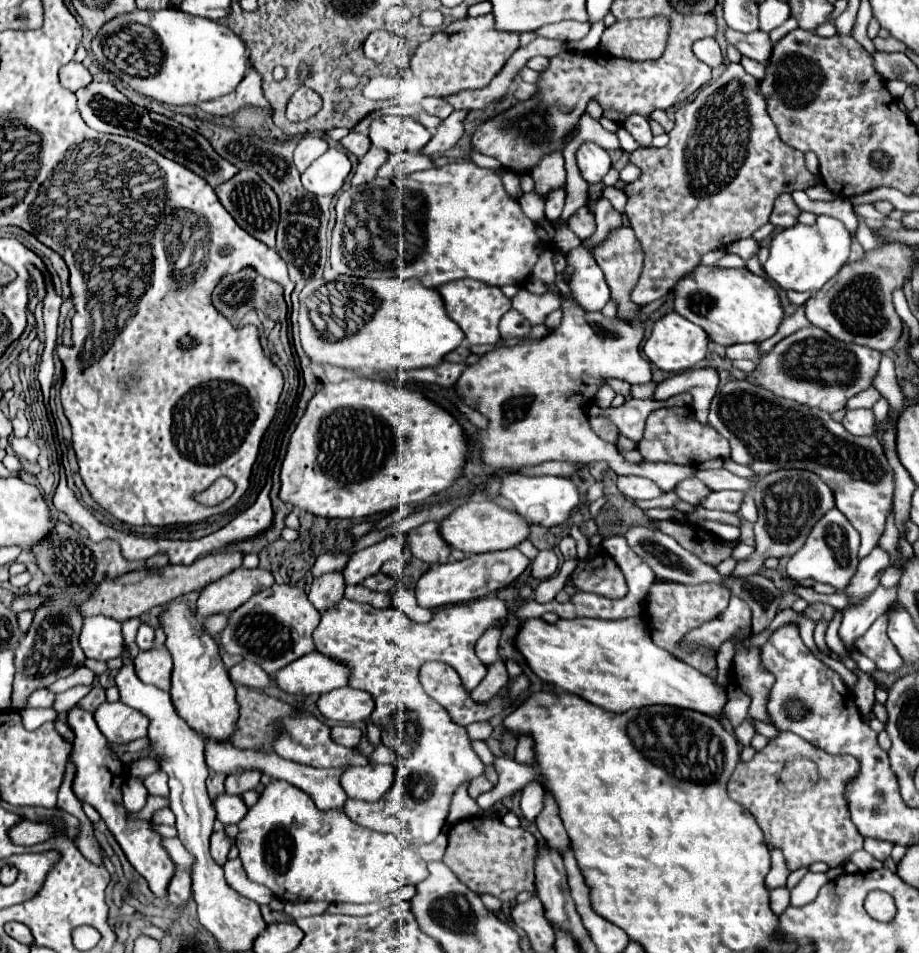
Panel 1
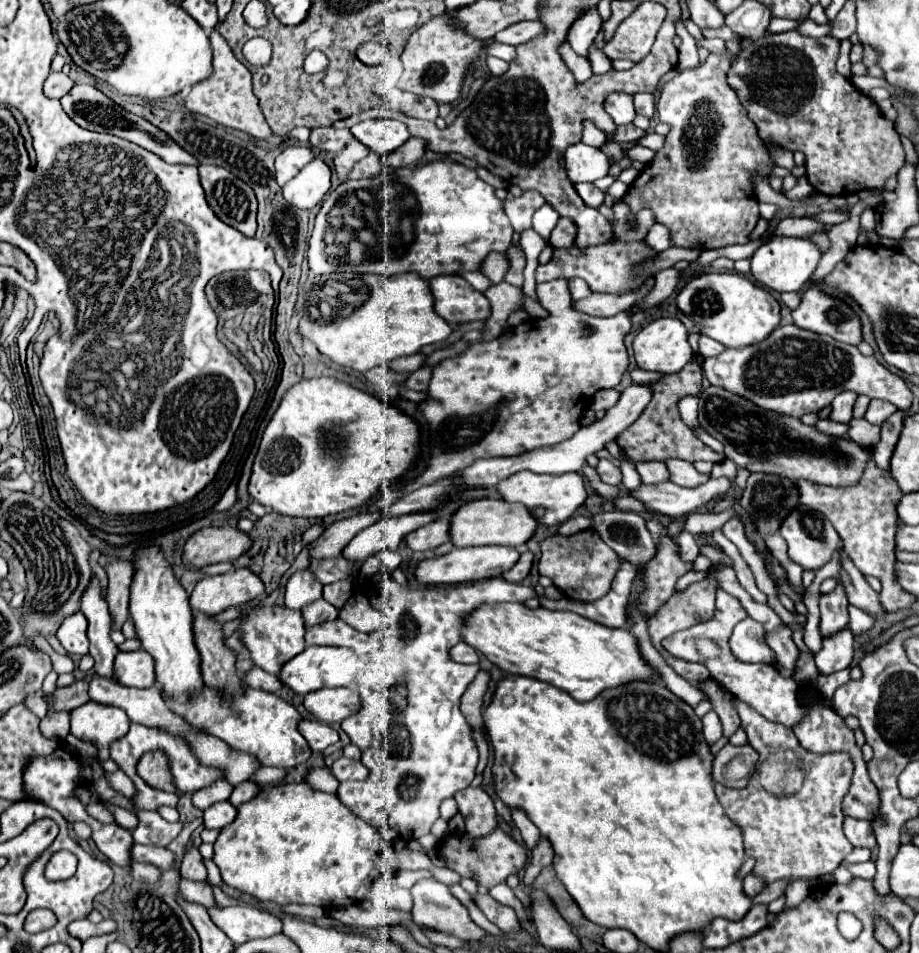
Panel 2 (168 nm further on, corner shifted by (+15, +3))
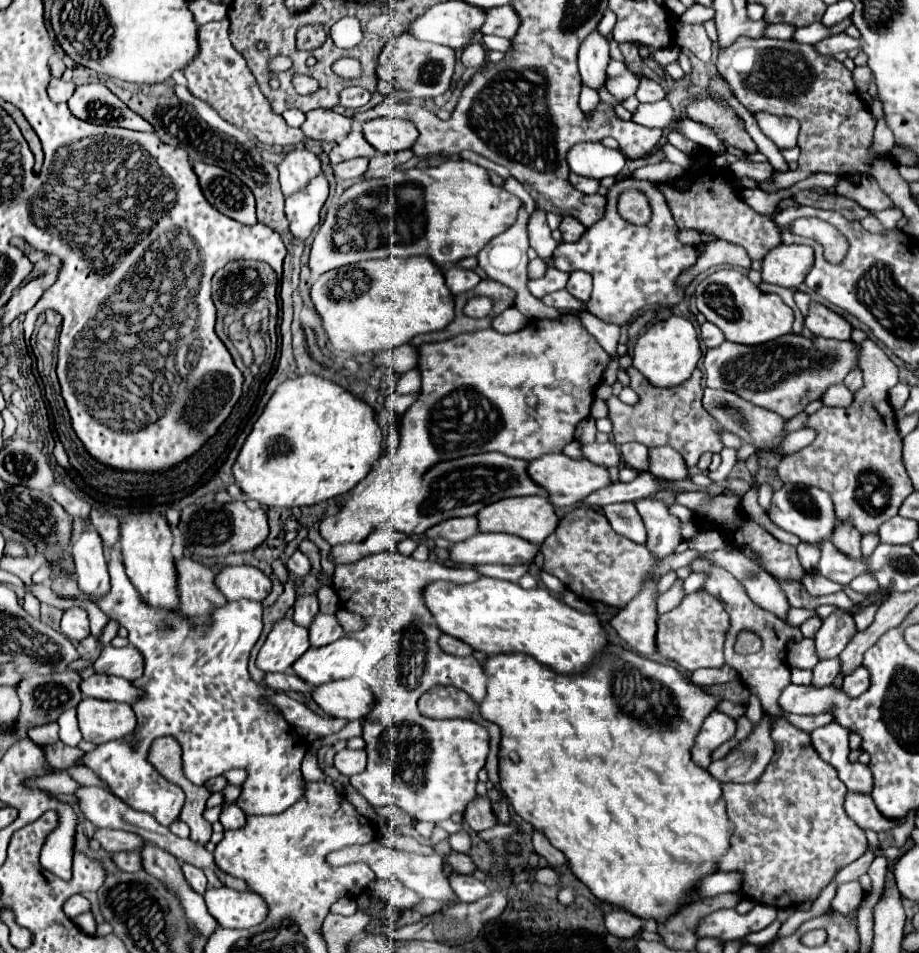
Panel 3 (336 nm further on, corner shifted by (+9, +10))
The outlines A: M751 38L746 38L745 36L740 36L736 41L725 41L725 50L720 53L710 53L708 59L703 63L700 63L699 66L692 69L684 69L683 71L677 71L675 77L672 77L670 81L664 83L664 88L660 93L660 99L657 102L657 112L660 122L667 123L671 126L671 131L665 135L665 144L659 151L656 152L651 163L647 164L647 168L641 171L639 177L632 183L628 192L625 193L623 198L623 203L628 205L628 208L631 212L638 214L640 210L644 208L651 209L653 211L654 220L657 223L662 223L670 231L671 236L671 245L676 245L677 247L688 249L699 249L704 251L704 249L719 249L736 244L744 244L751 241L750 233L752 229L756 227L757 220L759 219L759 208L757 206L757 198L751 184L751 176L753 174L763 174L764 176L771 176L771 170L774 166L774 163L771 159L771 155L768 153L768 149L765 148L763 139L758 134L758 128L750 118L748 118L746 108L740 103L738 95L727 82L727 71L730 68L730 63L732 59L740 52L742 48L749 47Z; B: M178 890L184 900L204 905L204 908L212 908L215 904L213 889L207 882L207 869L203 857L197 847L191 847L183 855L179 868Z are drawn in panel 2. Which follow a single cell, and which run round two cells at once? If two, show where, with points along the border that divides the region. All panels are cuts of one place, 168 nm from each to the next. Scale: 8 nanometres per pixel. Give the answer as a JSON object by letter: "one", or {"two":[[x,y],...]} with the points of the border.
{"A":"one","B":{"two":[[180,876],[195,881],[206,881]]}}

